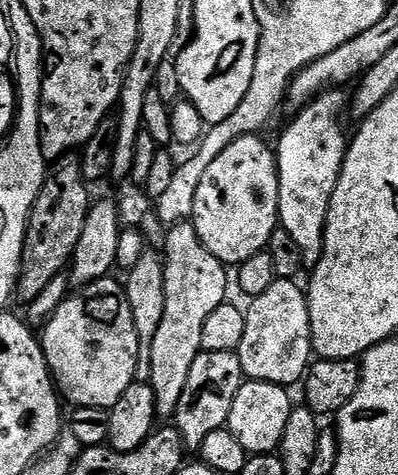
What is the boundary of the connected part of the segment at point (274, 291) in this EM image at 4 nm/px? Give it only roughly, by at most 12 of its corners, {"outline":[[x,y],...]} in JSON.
{"outline":[[302,285],[252,297],[236,353],[246,377],[282,386],[314,355]]}

